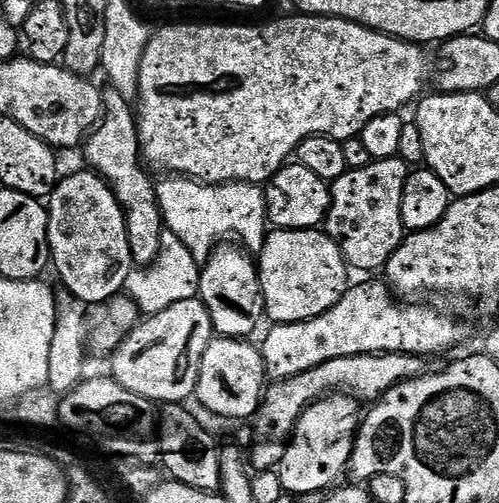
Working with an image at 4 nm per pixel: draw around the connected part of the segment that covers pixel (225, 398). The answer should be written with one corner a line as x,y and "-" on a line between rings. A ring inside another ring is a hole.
214,342
211,343
208,354
202,363
196,400
214,416
246,422
257,413
258,405
264,399
262,384
264,385
262,358
253,347

